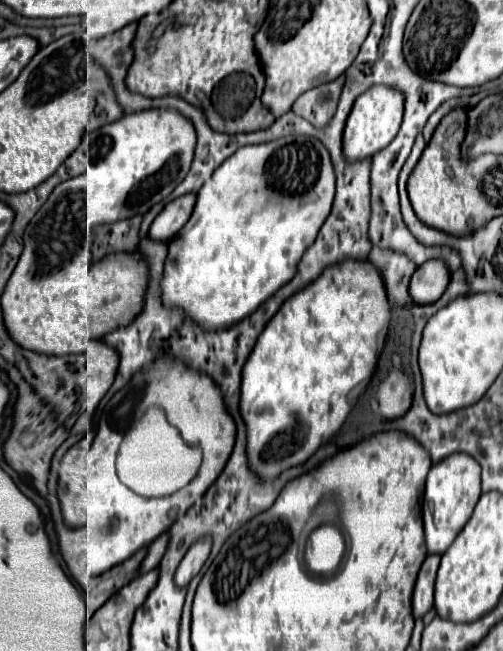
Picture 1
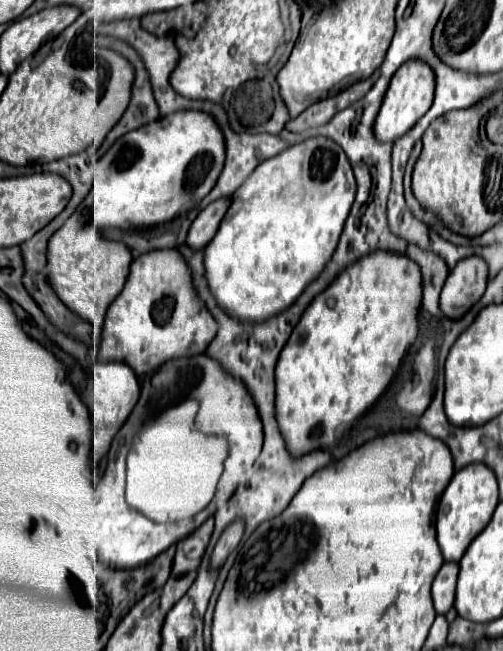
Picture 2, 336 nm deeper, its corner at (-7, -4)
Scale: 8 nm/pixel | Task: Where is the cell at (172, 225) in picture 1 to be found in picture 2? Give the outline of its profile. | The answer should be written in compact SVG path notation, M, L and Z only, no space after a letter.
M217 199L213 203L209 203L191 223L189 233L187 233L187 245L191 249L203 249L215 235L225 211L229 207L229 199Z

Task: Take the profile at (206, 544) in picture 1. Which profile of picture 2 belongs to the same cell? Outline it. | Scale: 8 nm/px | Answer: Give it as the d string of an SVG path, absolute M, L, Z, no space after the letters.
M233 521L233 523L221 533L221 537L219 537L219 541L217 541L217 545L215 545L213 553L211 553L211 569L219 569L219 567L225 563L227 555L239 545L239 541L241 541L241 537L243 537L243 531L245 531L243 521Z

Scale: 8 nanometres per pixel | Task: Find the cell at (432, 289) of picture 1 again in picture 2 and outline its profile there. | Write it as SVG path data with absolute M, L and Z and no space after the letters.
M465 257L455 269L449 271L449 277L441 291L441 311L449 319L461 319L473 303L481 299L487 285L487 265L481 257Z

